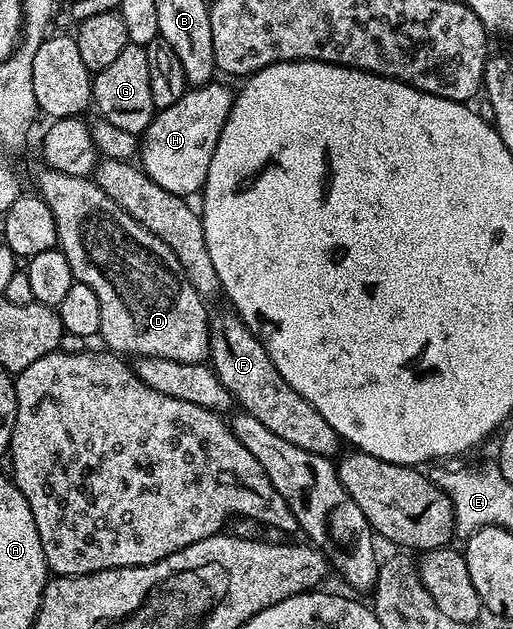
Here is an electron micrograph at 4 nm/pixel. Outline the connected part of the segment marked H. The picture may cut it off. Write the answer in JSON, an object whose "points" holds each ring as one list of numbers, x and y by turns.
{"points":[[207,83,197,87,187,88,184,96,176,99,172,107,157,110,152,123,140,137,140,168,154,183,158,183,165,191,185,199,201,194,208,179,208,167,212,163,212,155,216,151,216,143,220,139,220,131,224,131,224,123,230,114,230,108,235,94,230,93,226,85]]}

